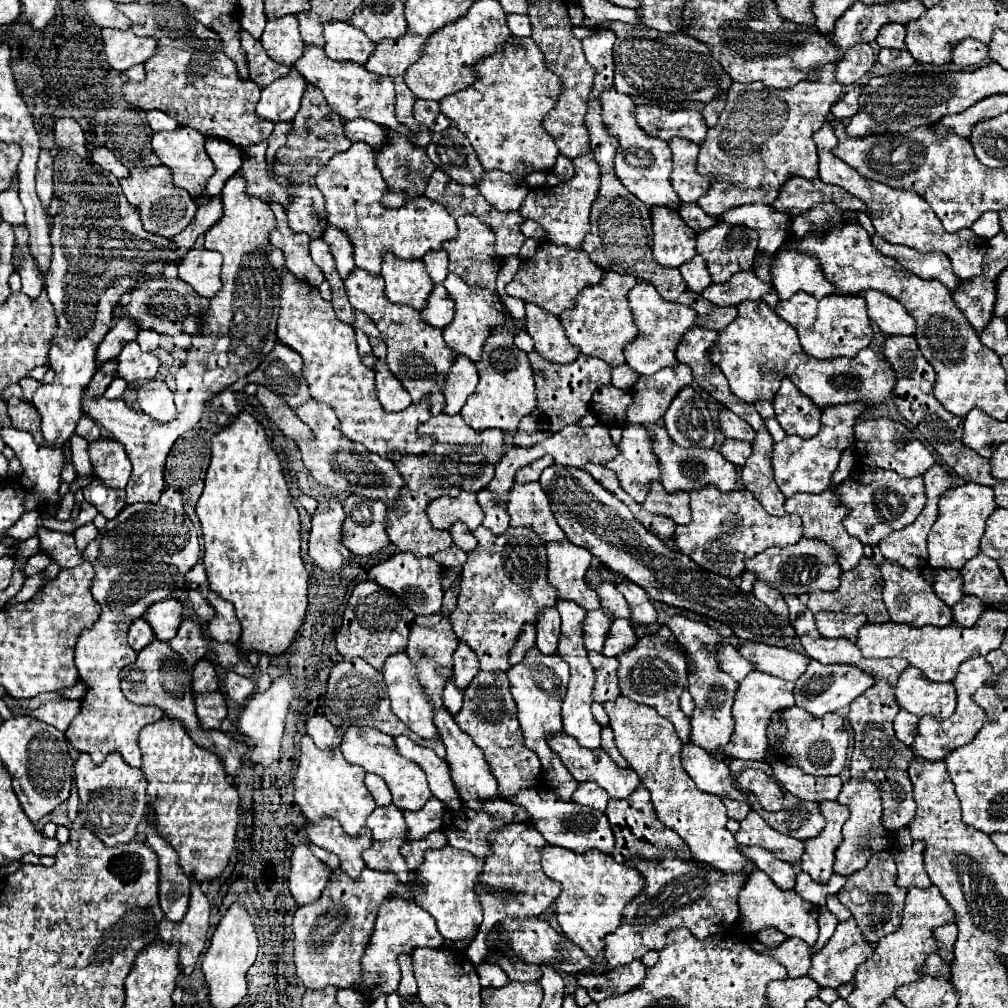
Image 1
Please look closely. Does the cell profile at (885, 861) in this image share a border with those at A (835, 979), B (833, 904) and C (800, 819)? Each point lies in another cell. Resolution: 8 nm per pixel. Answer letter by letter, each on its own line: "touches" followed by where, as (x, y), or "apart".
A: touches (861, 931)
B: touches (844, 905)
C: apart

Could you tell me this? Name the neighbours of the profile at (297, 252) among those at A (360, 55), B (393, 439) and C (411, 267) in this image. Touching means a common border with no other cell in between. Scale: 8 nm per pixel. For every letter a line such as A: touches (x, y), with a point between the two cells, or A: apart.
A: apart
B: touches (301, 279)
C: apart

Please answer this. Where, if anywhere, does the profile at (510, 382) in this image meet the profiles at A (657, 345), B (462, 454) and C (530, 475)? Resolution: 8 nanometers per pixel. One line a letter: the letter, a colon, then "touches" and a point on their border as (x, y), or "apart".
A: apart
B: touches (475, 429)
C: apart

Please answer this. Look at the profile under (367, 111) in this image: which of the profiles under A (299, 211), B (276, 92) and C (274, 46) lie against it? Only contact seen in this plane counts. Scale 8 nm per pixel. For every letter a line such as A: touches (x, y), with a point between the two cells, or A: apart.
A: touches (325, 99)
B: touches (301, 74)
C: touches (300, 56)

